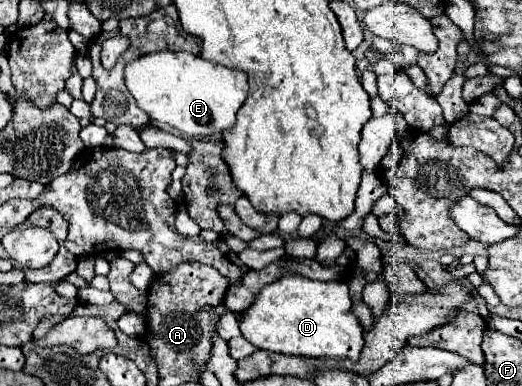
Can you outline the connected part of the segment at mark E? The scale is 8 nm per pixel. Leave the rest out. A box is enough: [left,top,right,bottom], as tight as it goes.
[125,51,247,137]

